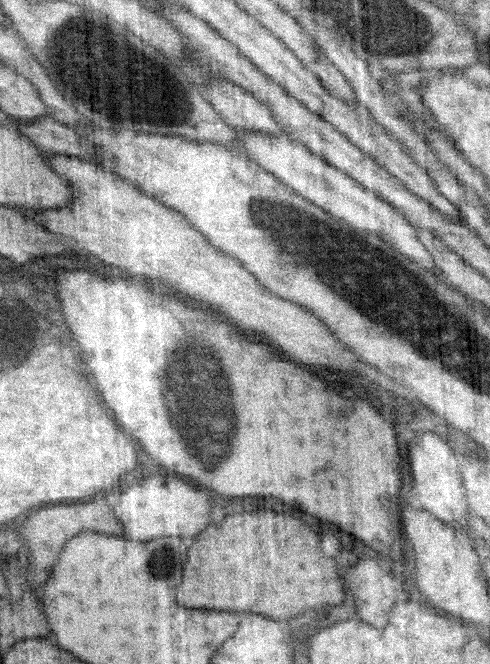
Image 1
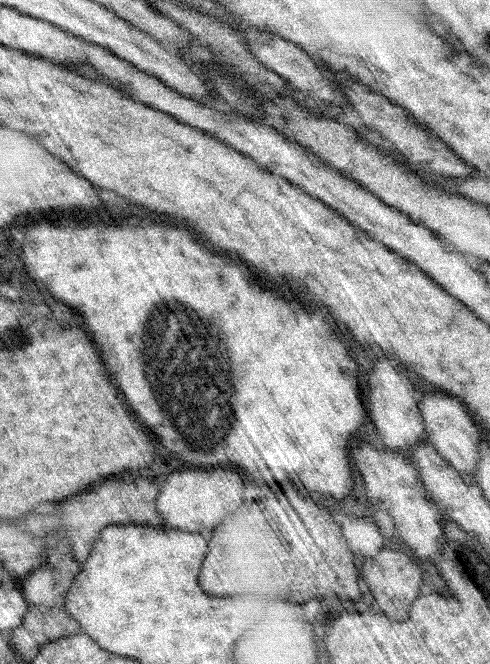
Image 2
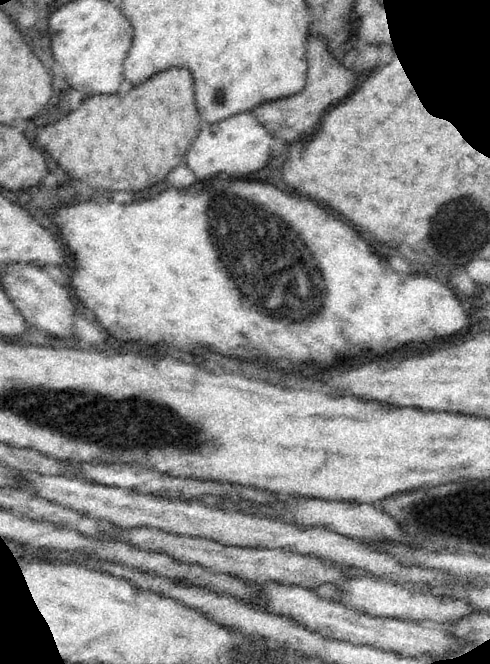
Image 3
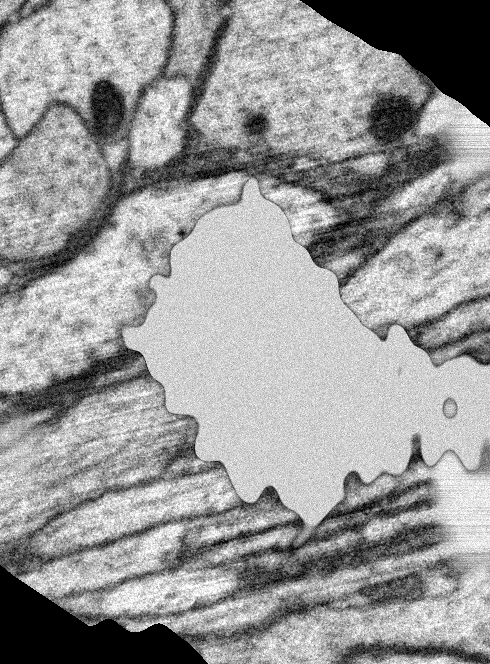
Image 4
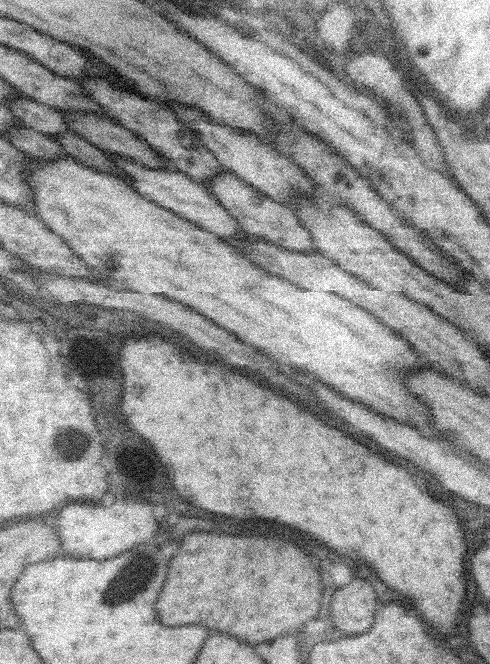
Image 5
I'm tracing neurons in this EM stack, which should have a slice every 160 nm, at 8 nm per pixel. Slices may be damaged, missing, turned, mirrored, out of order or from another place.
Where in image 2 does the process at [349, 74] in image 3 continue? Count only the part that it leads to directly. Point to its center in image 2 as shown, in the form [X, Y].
[122, 503]

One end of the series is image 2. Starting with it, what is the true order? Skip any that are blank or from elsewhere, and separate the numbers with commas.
2, 3, 1, 4, 5

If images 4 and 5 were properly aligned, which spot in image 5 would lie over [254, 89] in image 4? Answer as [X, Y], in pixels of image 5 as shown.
[49, 459]

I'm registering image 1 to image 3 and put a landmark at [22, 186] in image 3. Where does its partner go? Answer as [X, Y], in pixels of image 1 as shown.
[387, 558]

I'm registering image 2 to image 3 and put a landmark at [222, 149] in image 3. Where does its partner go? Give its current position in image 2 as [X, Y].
[189, 508]

